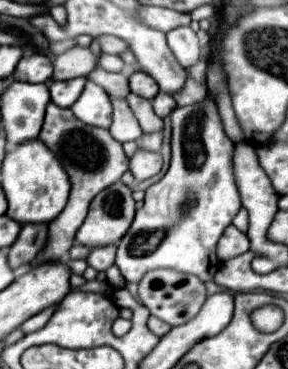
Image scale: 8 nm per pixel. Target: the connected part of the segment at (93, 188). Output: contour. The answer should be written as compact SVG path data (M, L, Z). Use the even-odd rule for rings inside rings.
M49 103L49 109L45 113L45 123L39 133L39 139L49 147L49 151L55 153L71 181L71 195L67 207L57 219L49 223L49 245L45 245L45 253L39 253L37 257L39 263L43 263L65 259L69 249L75 245L75 233L83 225L93 197L109 185L121 181L123 173L129 171L129 159L123 151L123 145L115 141L107 129L81 123L71 109L61 109L53 103Z

